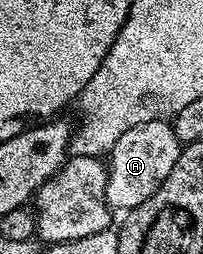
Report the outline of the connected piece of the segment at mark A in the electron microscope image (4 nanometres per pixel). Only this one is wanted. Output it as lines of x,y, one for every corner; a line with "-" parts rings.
170,120
142,121
137,127
129,127
129,131
117,139
106,162
105,195
112,210
135,209
145,203
149,195
156,193
169,171
173,171
173,163
177,163
180,148
181,142
177,139
175,126

